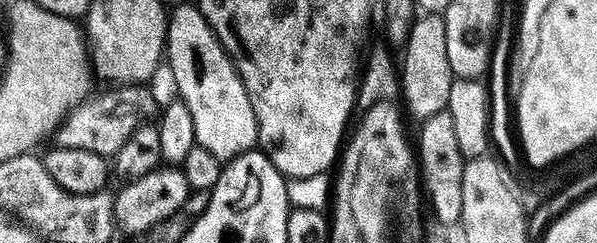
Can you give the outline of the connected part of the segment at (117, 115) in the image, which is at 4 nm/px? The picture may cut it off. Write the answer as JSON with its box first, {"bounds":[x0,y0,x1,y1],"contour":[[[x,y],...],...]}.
{"bounds":[57,86,155,158],"contour":[[[114,86],[111,88],[114,89],[104,93],[103,96],[91,95],[65,116],[62,123],[58,125],[57,147],[92,150],[101,156],[113,158],[120,150],[120,146],[124,146],[124,142],[132,138],[134,131],[155,115],[154,96],[146,89],[146,86]]]}

